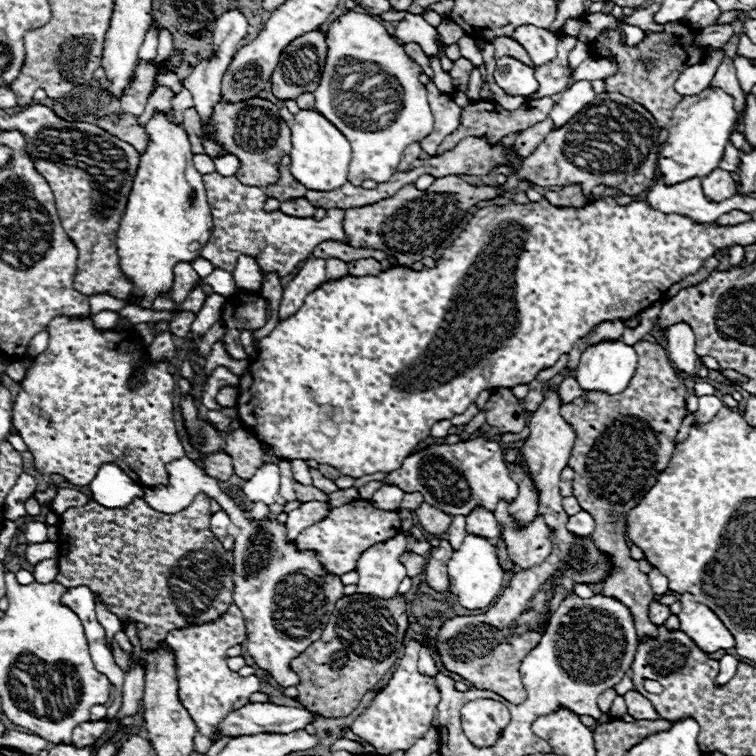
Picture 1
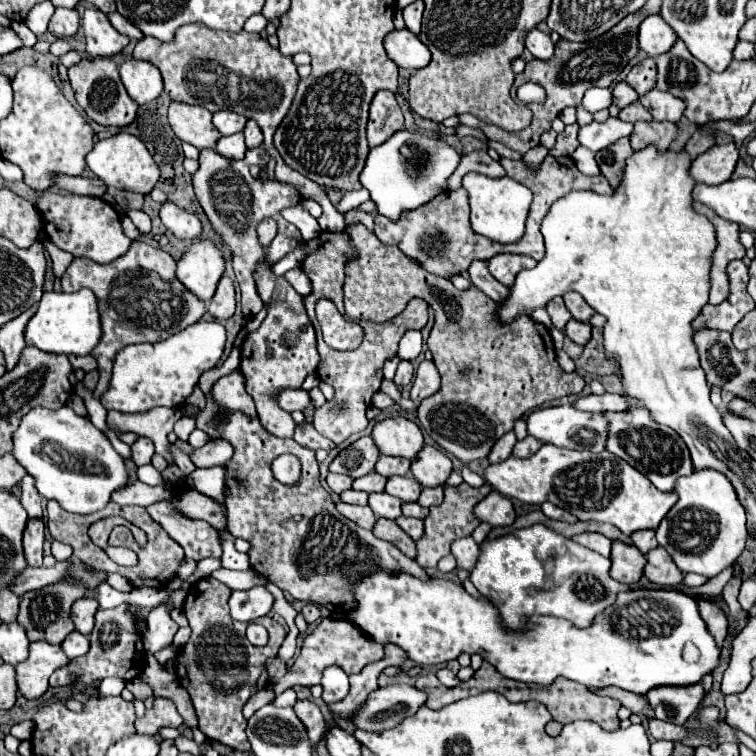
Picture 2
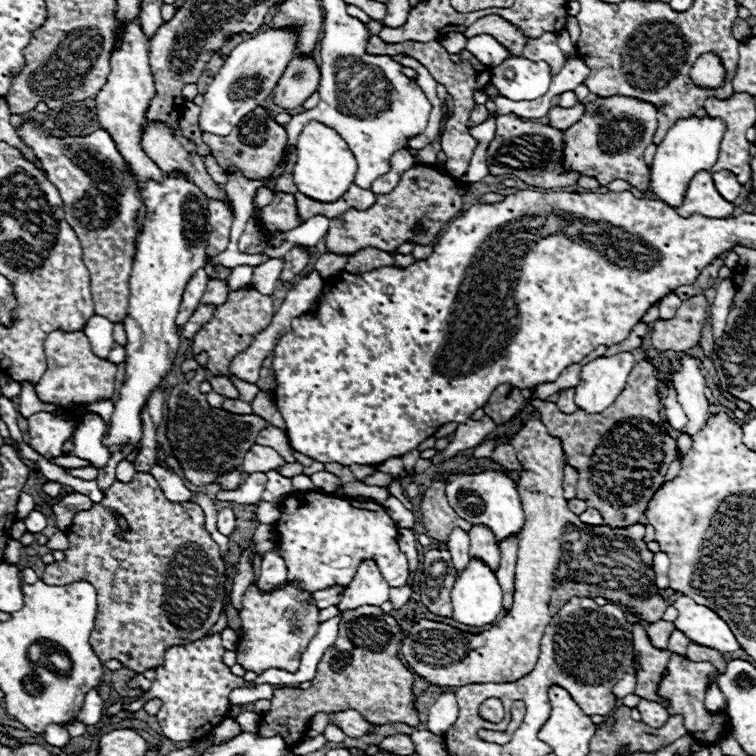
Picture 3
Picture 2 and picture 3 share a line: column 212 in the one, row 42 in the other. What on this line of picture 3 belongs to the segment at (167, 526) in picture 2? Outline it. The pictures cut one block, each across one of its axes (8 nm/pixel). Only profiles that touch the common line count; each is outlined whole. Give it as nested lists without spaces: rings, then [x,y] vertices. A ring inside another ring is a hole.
[[[546,32],[542,38],[536,40],[530,38],[522,56],[528,56],[528,60],[544,60],[550,66],[552,76],[556,76],[564,66],[564,54],[556,42],[556,34],[552,32]]]

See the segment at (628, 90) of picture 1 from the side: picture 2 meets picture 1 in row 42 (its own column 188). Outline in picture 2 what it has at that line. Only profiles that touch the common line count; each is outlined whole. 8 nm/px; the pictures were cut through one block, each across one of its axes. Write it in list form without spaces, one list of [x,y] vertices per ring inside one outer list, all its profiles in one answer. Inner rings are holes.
[[[204,578],[190,586],[184,602],[184,614],[192,628],[192,634],[180,650],[180,656],[176,656],[178,682],[188,690],[198,716],[198,728],[206,734],[206,738],[230,744],[236,750],[250,750],[250,742],[244,732],[246,718],[242,716],[242,708],[258,688],[268,684],[264,662],[268,656],[272,658],[278,654],[278,648],[286,638],[286,630],[272,618],[262,616],[254,622],[262,624],[268,630],[270,640],[264,648],[252,646],[244,634],[246,622],[236,622],[230,616],[230,592],[232,590],[226,584],[214,578]]]

